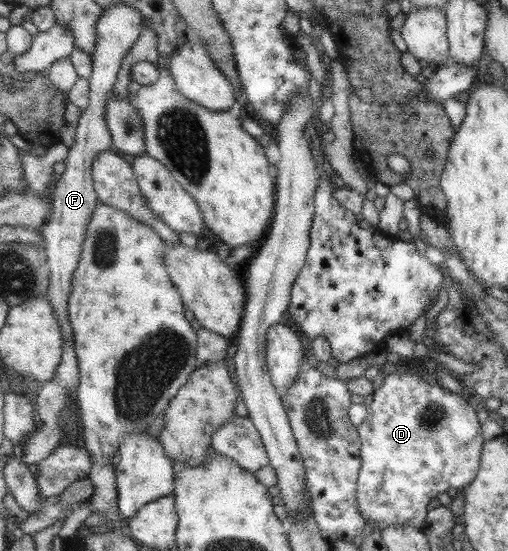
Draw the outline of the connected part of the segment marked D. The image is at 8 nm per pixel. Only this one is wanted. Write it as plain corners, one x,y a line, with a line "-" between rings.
402,369
395,374
384,377
383,384
372,395
372,403
368,405
367,418
358,427
358,433
362,439
362,445
360,446
362,469
360,470
358,480
358,503
364,519
373,523
373,530
380,531
386,529
389,525
409,525
420,528
425,524
429,512
427,511
427,506
429,506
429,502
433,498
446,493
449,488
456,488
456,490
465,488
474,480
474,476
479,468
479,457
482,443
484,442
481,434
479,434
479,422
475,418
475,412
463,398
459,398
455,392
442,388
441,385
428,384
420,378
420,375
408,374

